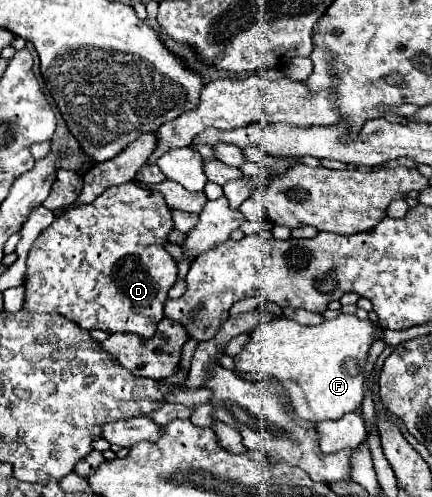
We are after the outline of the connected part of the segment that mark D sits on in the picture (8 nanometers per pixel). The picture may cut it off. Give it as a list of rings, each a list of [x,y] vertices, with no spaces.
[[[137,182],[109,186],[91,204],[69,206],[35,240],[25,274],[25,302],[29,312],[57,312],[85,330],[101,328],[107,332],[135,332],[151,338],[157,322],[163,318],[163,302],[177,280],[177,262],[165,250],[169,232],[173,232],[171,208],[161,192],[141,188]]]

